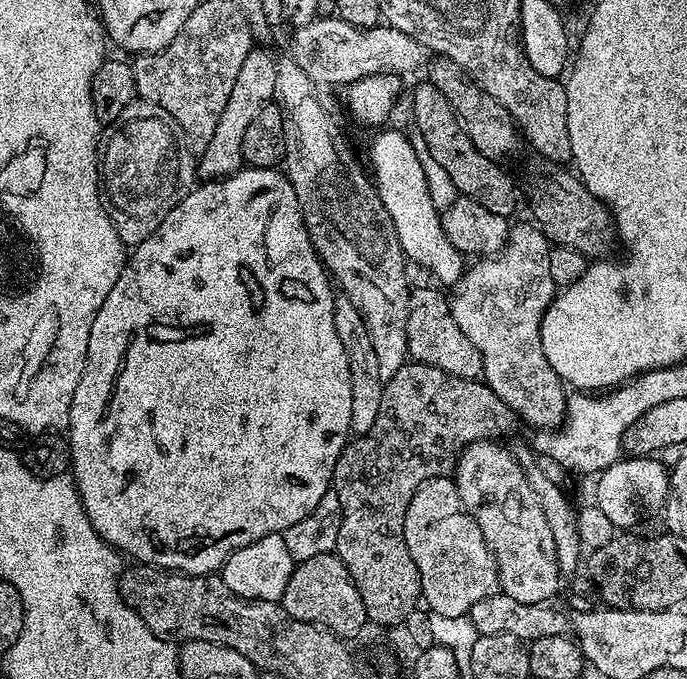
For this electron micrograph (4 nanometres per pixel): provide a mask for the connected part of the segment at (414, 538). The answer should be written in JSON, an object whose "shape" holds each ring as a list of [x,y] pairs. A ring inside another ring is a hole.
{"shape":[[[441,474],[438,476],[431,476],[428,480],[424,480],[421,482],[421,484],[418,486],[418,490],[414,494],[414,498],[410,498],[410,506],[406,510],[406,518],[404,519],[404,537],[406,538],[406,546],[410,550],[410,558],[414,558],[414,566],[418,566],[418,578],[420,579],[420,594],[423,600],[423,603],[426,605],[427,611],[431,614],[442,614],[446,618],[458,618],[459,616],[467,616],[468,611],[473,608],[476,603],[482,602],[482,598],[486,598],[487,596],[494,596],[497,595],[497,593],[500,592],[500,575],[498,574],[498,570],[496,569],[496,559],[492,557],[492,552],[488,547],[486,546],[486,542],[482,538],[482,530],[478,530],[478,522],[474,522],[472,520],[472,516],[468,513],[468,510],[464,508],[463,501],[460,500],[460,489],[457,487],[457,481],[455,479],[450,478],[450,480],[447,480],[447,475]]]}

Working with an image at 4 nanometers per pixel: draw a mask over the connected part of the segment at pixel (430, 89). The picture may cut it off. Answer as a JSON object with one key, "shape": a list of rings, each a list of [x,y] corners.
{"shape":[[[421,82],[413,90],[412,120],[420,131],[419,143],[423,151],[428,152],[430,158],[434,158],[438,166],[442,166],[442,170],[446,170],[460,196],[469,196],[493,214],[511,217],[511,212],[516,208],[516,188],[512,185],[511,178],[500,169],[503,167],[497,161],[478,154],[474,142],[470,142],[470,138],[462,130],[450,102],[446,102],[446,97],[433,84]]]}

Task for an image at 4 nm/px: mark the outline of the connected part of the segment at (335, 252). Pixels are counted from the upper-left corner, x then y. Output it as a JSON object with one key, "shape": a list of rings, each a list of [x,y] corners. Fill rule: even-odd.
{"shape":[[[290,58],[277,59],[272,100],[278,110],[282,110],[282,130],[286,130],[283,171],[290,186],[294,186],[294,198],[298,198],[314,250],[339,291],[363,317],[376,353],[380,378],[386,381],[409,357],[406,334],[411,292],[409,265],[400,248],[394,222],[390,222],[390,214],[386,214],[386,206],[382,206],[382,198],[376,193],[375,183],[365,165],[356,161],[347,138],[340,133],[316,92],[319,92],[318,85],[302,66]]]}

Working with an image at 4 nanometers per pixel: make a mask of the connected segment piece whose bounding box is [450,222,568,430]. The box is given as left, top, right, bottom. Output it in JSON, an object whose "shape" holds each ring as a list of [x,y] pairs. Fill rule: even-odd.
{"shape":[[[513,223],[503,248],[494,256],[477,259],[473,263],[476,265],[473,268],[471,265],[465,271],[451,289],[450,303],[454,322],[458,322],[462,334],[466,334],[466,338],[470,338],[470,342],[474,342],[474,346],[482,354],[483,383],[489,384],[494,394],[498,394],[498,398],[502,398],[502,402],[506,402],[506,406],[510,406],[523,423],[525,420],[526,423],[533,424],[532,428],[536,430],[556,430],[565,423],[568,396],[564,392],[565,381],[550,366],[540,345],[540,323],[544,311],[558,295],[558,285],[554,278],[550,278],[550,241],[535,223],[527,223]]]}

